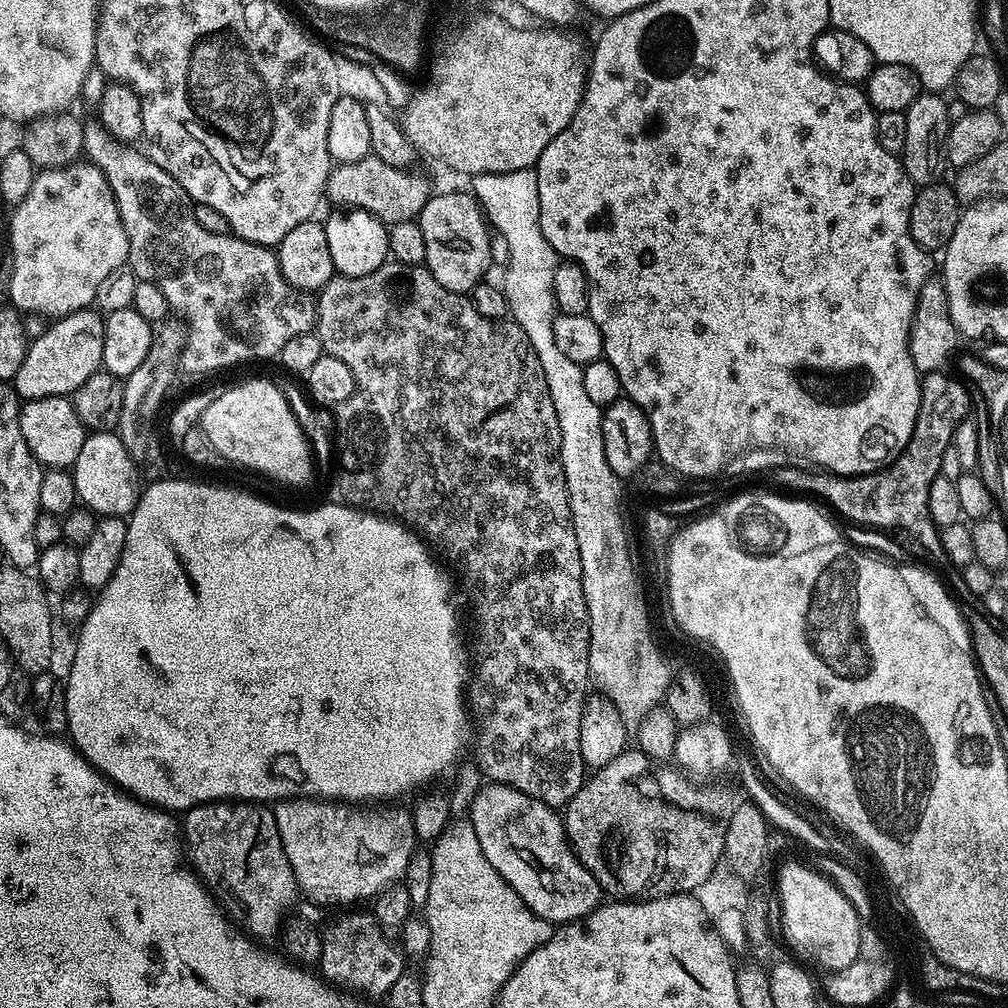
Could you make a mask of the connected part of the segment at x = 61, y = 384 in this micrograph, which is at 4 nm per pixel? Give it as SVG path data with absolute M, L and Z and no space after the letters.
M95 307L53 319L42 335L28 345L26 358L22 358L22 366L14 378L16 395L24 402L51 396L71 397L90 374L101 371L103 341L104 316Z

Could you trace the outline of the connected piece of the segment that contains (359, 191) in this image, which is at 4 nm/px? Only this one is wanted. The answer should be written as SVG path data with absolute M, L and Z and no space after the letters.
M370 154L358 162L335 165L328 175L324 194L327 203L341 204L339 207L344 210L359 210L371 216L379 216L385 225L416 220L426 206L430 189L422 177L412 174L403 168L388 166Z

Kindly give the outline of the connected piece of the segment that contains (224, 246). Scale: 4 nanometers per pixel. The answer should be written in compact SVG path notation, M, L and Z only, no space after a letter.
M99 122L90 123L84 130L84 151L83 155L87 157L91 163L97 168L102 169L104 177L108 179L110 190L116 199L116 205L120 211L122 218L122 226L126 230L126 238L128 239L128 263L127 267L131 268L137 280L145 280L146 282L154 282L161 290L162 294L166 294L166 302L169 309L173 313L176 312L184 319L184 328L182 336L182 347L180 350L179 367L184 368L194 375L200 376L203 372L216 372L219 368L228 368L231 364L244 364L247 360L268 360L279 357L282 346L286 346L286 342L290 342L290 338L294 338L298 334L306 334L313 331L316 326L316 300L313 299L307 291L300 291L283 276L283 272L279 266L279 258L277 253L273 251L267 244L255 244L249 240L243 240L240 236L231 234L210 234L210 230L202 230L202 225L198 223L194 201L188 197L186 190L182 190L182 186L178 186L178 182L170 174L161 172L159 166L152 161L151 155L142 153L136 149L136 146L125 146L121 141L114 139L103 124Z

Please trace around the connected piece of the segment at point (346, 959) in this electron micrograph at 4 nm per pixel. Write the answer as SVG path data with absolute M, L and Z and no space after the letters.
M371 911L337 913L327 920L319 931L322 954L318 966L321 975L353 994L363 994L368 998L387 997L390 986L394 986L406 971L404 952L388 941L389 933L380 927Z

